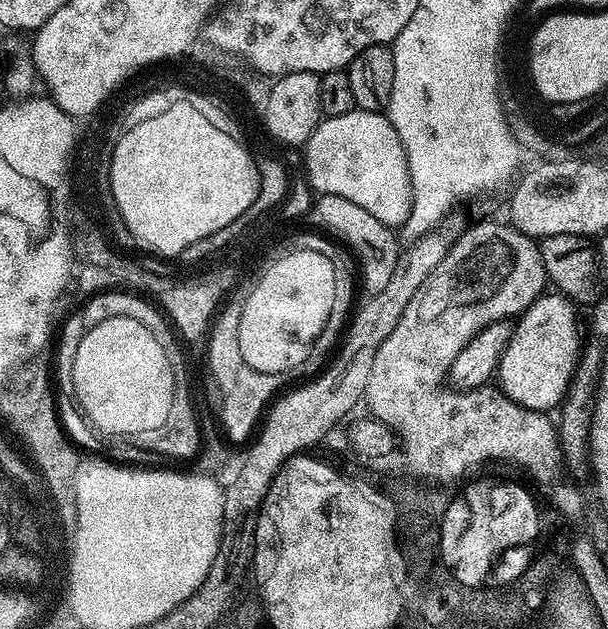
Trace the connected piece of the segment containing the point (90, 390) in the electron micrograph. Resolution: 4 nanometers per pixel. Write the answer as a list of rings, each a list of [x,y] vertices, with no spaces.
[[[106,320],[97,326],[89,326],[84,331],[84,339],[78,344],[78,352],[74,356],[73,364],[73,395],[75,400],[80,401],[80,406],[84,409],[84,414],[101,430],[104,434],[120,436],[124,430],[142,430],[148,434],[154,428],[160,428],[160,422],[164,422],[164,414],[169,415],[170,408],[168,400],[177,401],[172,397],[172,378],[168,378],[168,362],[164,362],[164,354],[160,354],[160,346],[156,346],[156,341],[148,338],[145,330],[140,330],[137,322],[112,322]]]

